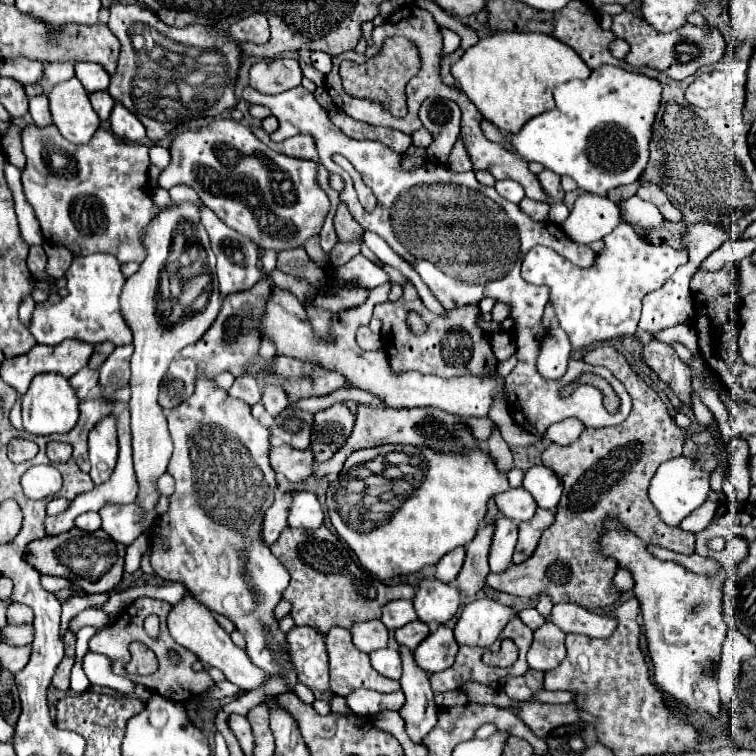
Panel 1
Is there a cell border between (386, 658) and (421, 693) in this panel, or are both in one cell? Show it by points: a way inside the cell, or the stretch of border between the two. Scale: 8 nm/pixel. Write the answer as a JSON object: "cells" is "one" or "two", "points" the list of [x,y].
{"cells":"two","points":[[398,650],[398,652],[400,653],[400,658],[402,659],[403,670],[402,677],[399,681]]}

